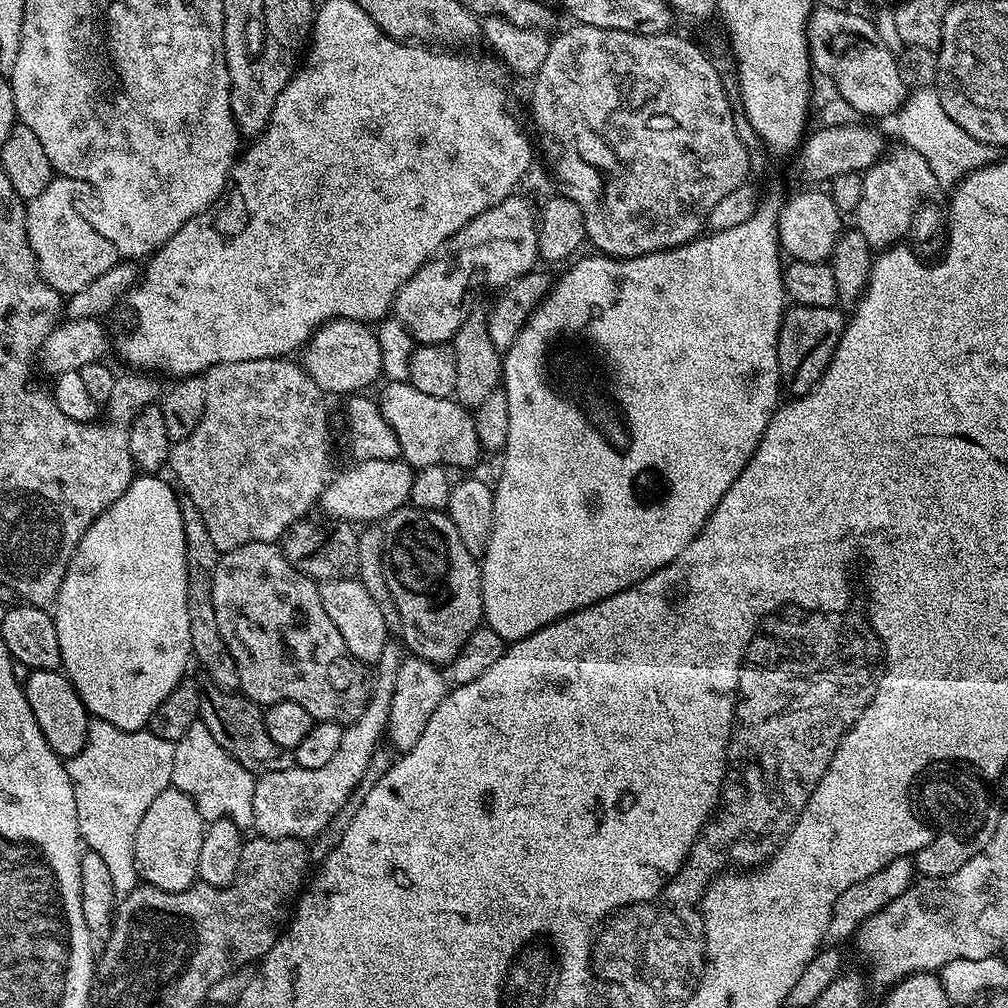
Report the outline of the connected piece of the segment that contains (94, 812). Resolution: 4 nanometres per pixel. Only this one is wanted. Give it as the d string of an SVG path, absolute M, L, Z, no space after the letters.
M93 719L88 725L88 737L82 746L80 753L71 757L67 761L66 767L70 774L70 782L74 786L74 806L78 806L78 830L83 847L89 852L100 855L106 861L106 867L110 870L110 879L114 882L114 890L117 897L123 898L130 895L133 890L141 883L140 875L136 869L136 859L134 858L134 838L138 838L138 826L142 823L142 818L146 815L146 810L162 790L169 788L172 782L172 771L174 770L174 750L176 749L173 741L166 738L158 738L151 730L141 730L138 732L127 732L118 726L110 726L110 722L105 720Z

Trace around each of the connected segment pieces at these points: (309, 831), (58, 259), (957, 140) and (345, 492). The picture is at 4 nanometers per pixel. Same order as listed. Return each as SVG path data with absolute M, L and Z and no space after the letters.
M389 642L382 650L382 658L378 658L374 665L376 676L374 672L370 680L368 705L353 724L344 728L342 742L334 758L330 758L326 766L318 770L293 766L286 770L274 770L257 779L254 786L252 824L259 835L275 840L294 838L308 842L319 836L322 830L326 830L330 818L338 814L349 794L358 786L358 782L362 782L362 774L366 774L366 766L370 766L370 756L376 748L381 747L385 739L390 718L390 702L394 698L394 686L398 682L401 659L401 645Z
M57 175L38 194L38 198L27 201L24 213L26 214L26 234L30 246L34 250L36 269L40 277L54 290L58 290L65 297L74 295L85 286L90 286L94 278L106 274L118 263L114 246L98 234L92 225L91 219L76 209L77 181L68 176Z
M934 88L913 89L905 97L899 110L892 114L888 123L890 124L886 127L887 133L899 136L899 141L905 147L918 150L926 158L933 181L946 188L953 187L973 170L983 168L985 164L992 163L1000 156L997 147L972 138L944 112L939 94Z
M403 458L361 460L353 465L353 468L348 468L345 472L338 473L337 476L335 473L324 485L318 508L328 515L325 517L331 518L333 521L383 522L411 501L414 469Z

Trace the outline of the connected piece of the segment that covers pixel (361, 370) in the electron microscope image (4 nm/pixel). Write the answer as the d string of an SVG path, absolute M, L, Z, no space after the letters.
M328 320L313 332L303 349L303 356L304 371L310 374L313 382L325 394L356 394L368 390L382 376L382 348L375 331L363 320Z

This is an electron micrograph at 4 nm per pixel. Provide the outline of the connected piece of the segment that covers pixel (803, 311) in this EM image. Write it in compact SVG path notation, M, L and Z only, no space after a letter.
M801 304L789 307L785 311L778 334L778 370L783 391L789 397L806 396L822 378L844 333L846 316L840 311L839 307L827 308Z

